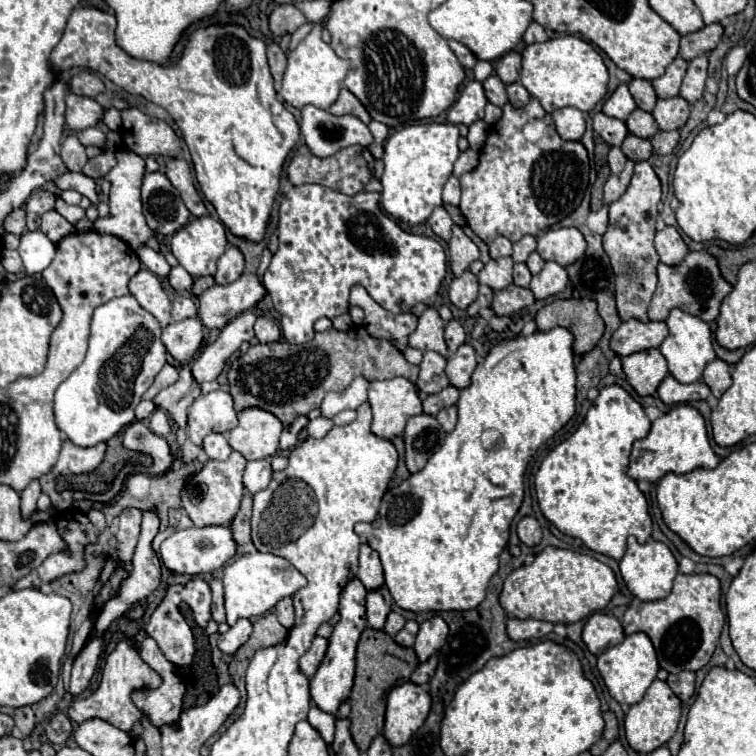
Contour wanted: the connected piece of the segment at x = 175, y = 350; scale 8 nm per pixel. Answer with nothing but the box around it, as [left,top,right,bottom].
[162,317,204,363]

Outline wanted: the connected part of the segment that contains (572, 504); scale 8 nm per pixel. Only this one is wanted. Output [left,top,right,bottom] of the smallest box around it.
[534,385,652,561]

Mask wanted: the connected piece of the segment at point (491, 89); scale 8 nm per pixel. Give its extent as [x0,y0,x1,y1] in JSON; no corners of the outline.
[484,75,508,107]

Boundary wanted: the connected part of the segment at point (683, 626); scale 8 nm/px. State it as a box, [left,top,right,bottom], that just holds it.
[622,575,724,673]

